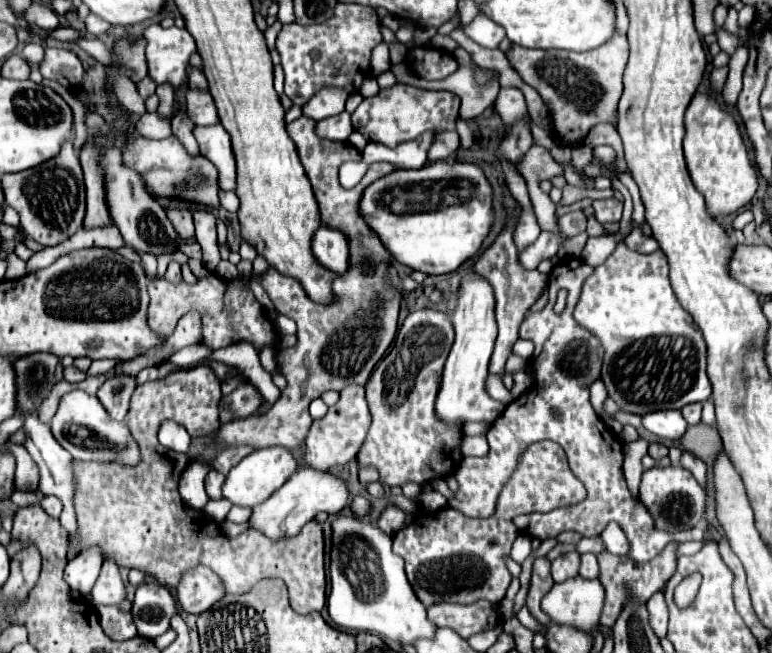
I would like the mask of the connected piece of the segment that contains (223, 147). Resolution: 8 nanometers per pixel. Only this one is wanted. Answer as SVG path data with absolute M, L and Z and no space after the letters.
M221 125L195 127L193 133L199 143L201 155L219 169L219 185L223 187L223 191L233 191L237 179L237 165L231 153L229 133Z

